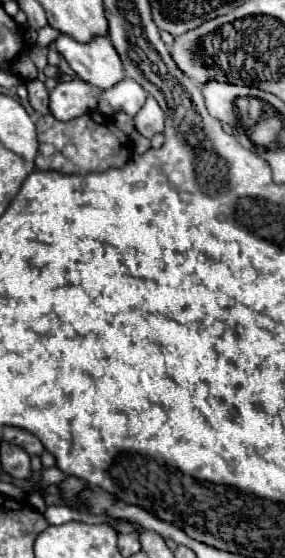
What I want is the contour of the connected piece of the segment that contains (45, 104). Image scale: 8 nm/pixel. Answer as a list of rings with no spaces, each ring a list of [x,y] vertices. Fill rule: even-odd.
[[[27,82],[27,90],[33,110],[39,114],[49,114],[49,92],[45,90],[43,82]]]

